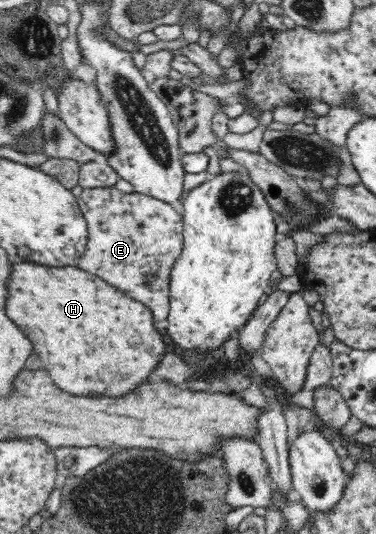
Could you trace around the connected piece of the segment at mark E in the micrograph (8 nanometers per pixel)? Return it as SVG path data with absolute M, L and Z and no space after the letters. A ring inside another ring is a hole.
M114 186L86 188L77 197L77 203L88 225L86 250L76 266L120 290L125 296L148 306L155 322L168 319L170 310L170 276L172 265L183 249L183 217L157 198L136 191L122 193Z

